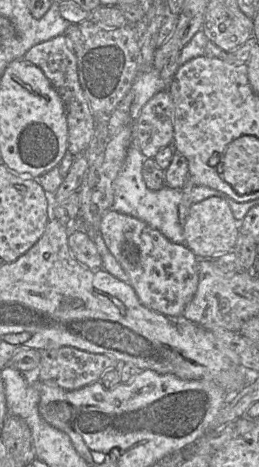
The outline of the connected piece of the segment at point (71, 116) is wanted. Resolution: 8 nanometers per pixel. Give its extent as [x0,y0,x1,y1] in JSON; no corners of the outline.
[23,34,95,156]

